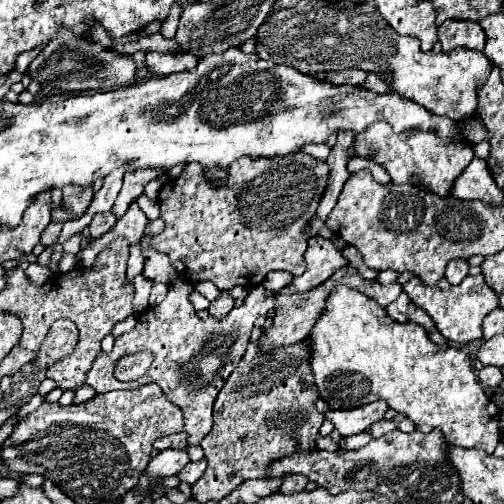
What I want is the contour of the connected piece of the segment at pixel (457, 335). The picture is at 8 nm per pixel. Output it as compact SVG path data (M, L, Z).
M483 274L467 276L467 278L463 278L463 282L459 286L451 286L445 278L441 278L433 286L425 286L419 278L411 278L403 286L403 290L411 298L411 302L415 302L419 308L423 308L433 318L437 330L453 344L465 344L465 342L471 342L471 340L479 340L483 318L499 306L499 298L485 284Z

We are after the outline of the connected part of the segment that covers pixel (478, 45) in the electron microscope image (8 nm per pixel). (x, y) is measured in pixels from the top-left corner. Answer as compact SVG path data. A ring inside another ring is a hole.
M447 20L439 26L439 42L443 46L443 52L455 48L483 50L485 32L479 22L473 20Z

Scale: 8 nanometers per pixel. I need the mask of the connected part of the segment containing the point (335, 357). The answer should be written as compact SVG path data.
M337 286L325 312L309 334L313 348L311 370L319 396L333 410L359 408L375 400L387 402L405 414L421 432L441 428L445 440L463 448L481 448L493 454L501 442L501 412L485 394L471 370L471 358L453 348L437 346L417 324L399 324L365 294Z

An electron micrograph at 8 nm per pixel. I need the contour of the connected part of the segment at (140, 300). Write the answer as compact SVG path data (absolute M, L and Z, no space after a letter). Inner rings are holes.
M139 274L133 282L135 282L135 306L139 306L139 308L149 306L147 298L149 298L149 292L151 292L151 288L153 288L155 282L149 280L149 278L145 278L143 274Z

